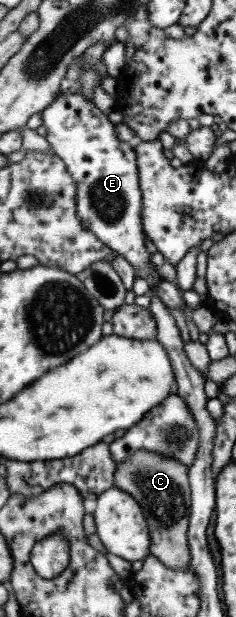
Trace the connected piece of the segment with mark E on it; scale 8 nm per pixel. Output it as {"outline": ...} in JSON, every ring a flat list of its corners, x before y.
{"outline":[[78,93,58,95,41,114,43,127,47,130,44,139,47,141,49,149,64,163,65,169,74,181,75,214,81,220,81,225,117,255,124,257,133,267,147,267,151,273,147,279,148,284,155,287,161,277,157,272,158,267,149,262,151,254,147,253,143,245,146,235,142,230,139,213,141,190,138,186,134,147,131,147,130,143,118,141,113,134,115,124,111,124,107,120,107,115,95,108,92,101,87,101]]}

